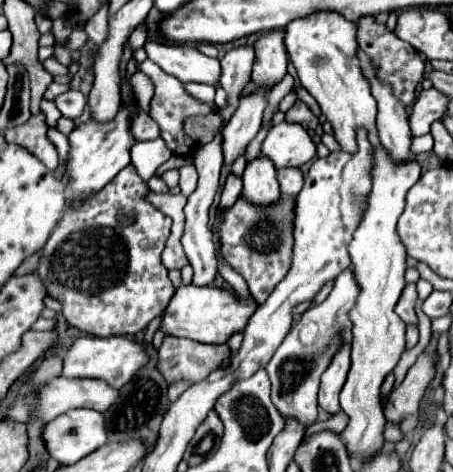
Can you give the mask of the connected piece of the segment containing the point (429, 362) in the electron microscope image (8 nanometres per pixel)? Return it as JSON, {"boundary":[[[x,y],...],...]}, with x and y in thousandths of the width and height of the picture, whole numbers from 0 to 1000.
{"boundary":[[[945,750],[923,754],[918,771],[901,784],[892,809],[865,826],[848,860],[848,877],[857,894],[870,894],[879,903],[896,881],[923,877],[932,835],[958,801],[958,771],[962,771],[958,754]]]}

